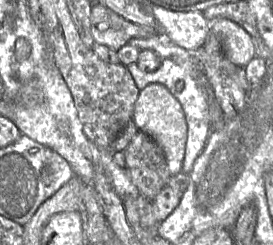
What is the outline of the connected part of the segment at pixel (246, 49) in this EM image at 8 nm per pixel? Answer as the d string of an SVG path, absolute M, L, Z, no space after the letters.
M226 18L209 21L209 30L221 41L226 57L239 67L246 67L256 57L250 34L239 24Z

